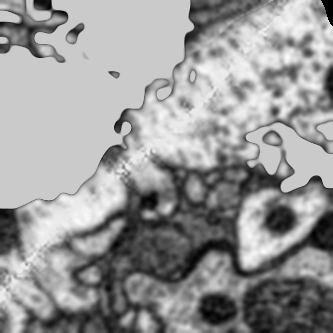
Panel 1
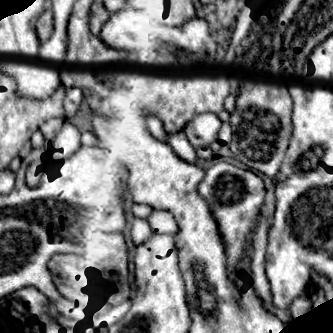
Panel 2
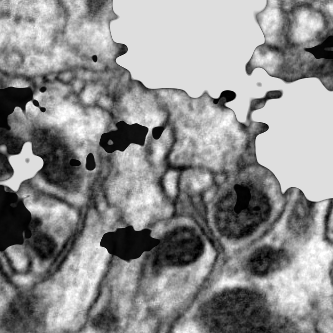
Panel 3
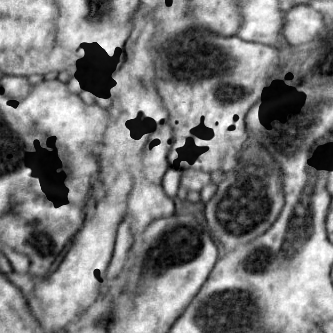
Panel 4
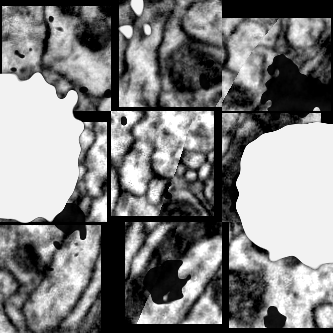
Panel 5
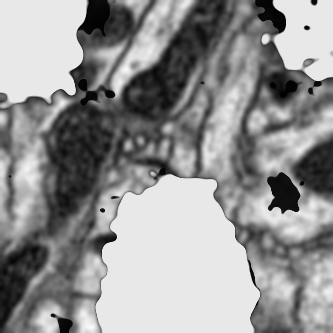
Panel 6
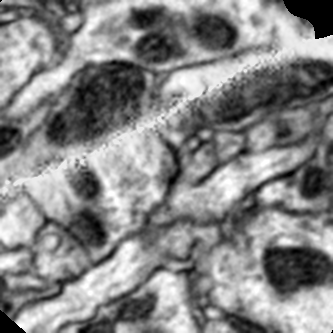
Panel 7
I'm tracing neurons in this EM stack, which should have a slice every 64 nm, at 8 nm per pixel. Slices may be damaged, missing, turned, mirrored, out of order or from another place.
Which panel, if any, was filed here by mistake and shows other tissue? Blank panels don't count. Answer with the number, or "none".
1

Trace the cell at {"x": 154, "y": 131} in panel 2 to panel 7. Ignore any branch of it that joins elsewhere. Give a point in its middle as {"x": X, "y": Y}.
{"x": 203, "y": 159}

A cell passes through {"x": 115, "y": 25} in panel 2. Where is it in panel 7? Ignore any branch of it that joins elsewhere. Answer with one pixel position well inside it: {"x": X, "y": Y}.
{"x": 59, "y": 257}

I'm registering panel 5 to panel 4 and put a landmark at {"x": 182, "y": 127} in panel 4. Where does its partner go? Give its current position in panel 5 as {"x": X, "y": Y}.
{"x": 167, "y": 135}

